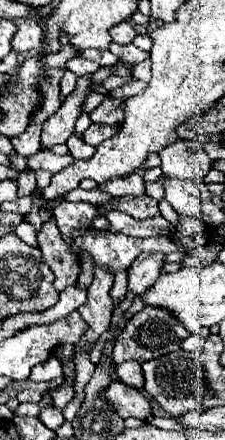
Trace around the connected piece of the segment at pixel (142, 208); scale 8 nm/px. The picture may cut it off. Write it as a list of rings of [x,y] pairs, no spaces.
[[[142,194],[140,198],[112,198],[108,204],[98,204],[98,216],[106,216],[110,210],[120,210],[136,220],[144,220],[158,214],[158,202]]]

